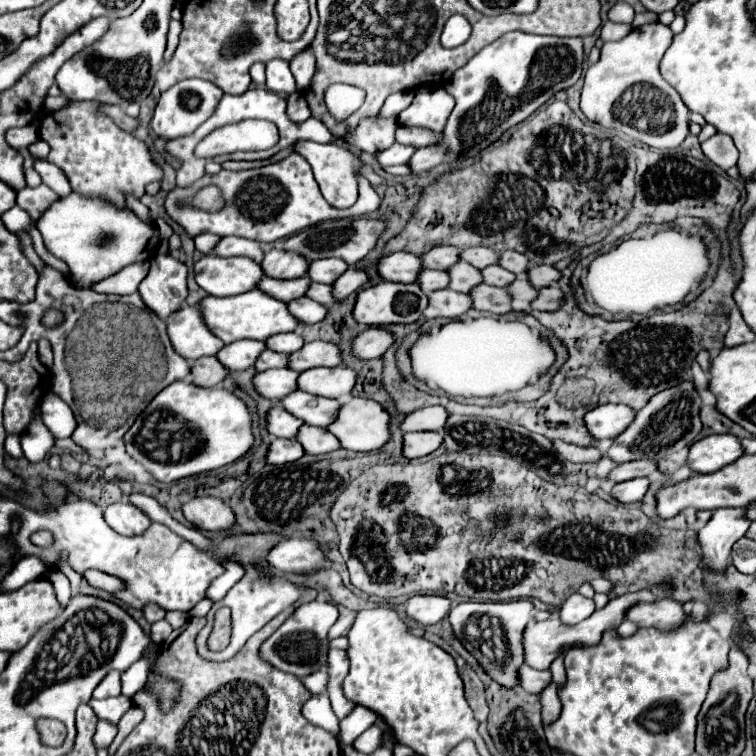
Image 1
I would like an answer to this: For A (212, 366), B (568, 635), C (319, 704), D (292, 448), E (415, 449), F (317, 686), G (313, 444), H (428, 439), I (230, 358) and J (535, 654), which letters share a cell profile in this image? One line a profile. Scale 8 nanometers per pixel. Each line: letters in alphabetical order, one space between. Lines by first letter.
A
B J
C
D
E H
F
G
I

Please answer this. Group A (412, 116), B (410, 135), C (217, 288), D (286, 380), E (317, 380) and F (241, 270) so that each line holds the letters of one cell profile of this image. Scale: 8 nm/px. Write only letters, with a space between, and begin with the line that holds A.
A
B
C F
D
E

